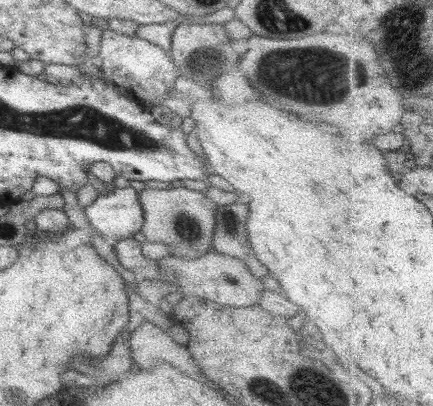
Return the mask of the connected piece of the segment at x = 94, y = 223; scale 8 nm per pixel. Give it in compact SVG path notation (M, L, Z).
M114 187L106 194L98 195L95 201L83 208L92 228L107 238L125 240L139 231L143 224L141 205L132 187Z

